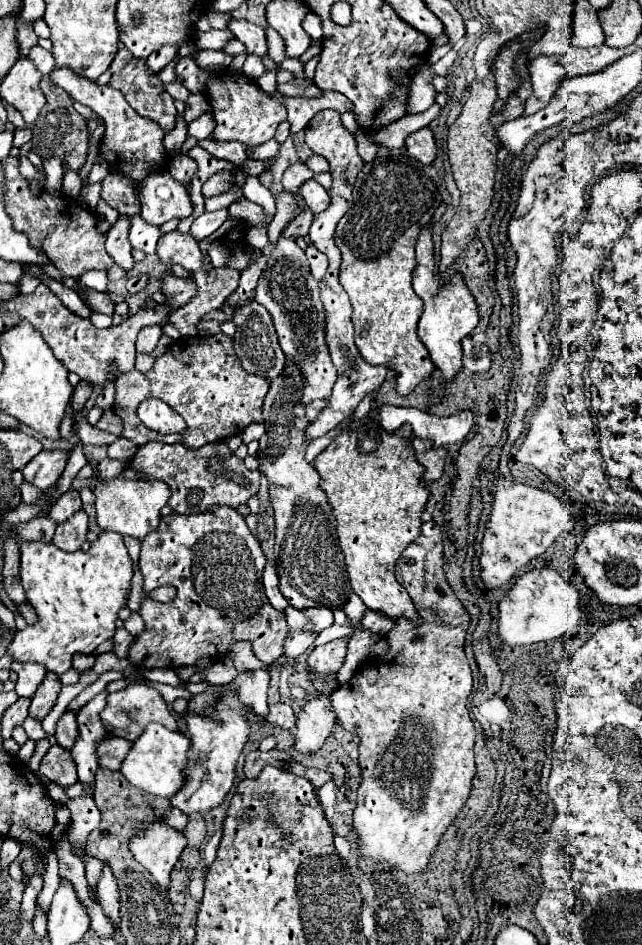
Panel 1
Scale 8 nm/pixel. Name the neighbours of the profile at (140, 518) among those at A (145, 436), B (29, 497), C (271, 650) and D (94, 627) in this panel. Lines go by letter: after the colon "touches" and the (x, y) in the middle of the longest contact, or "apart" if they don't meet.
A: apart
B: apart
C: touches (153, 529)
D: touches (114, 531)

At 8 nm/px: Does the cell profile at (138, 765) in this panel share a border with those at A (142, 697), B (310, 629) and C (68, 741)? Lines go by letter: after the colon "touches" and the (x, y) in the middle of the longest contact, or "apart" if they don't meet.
A: touches (156, 722)
B: apart
C: apart

